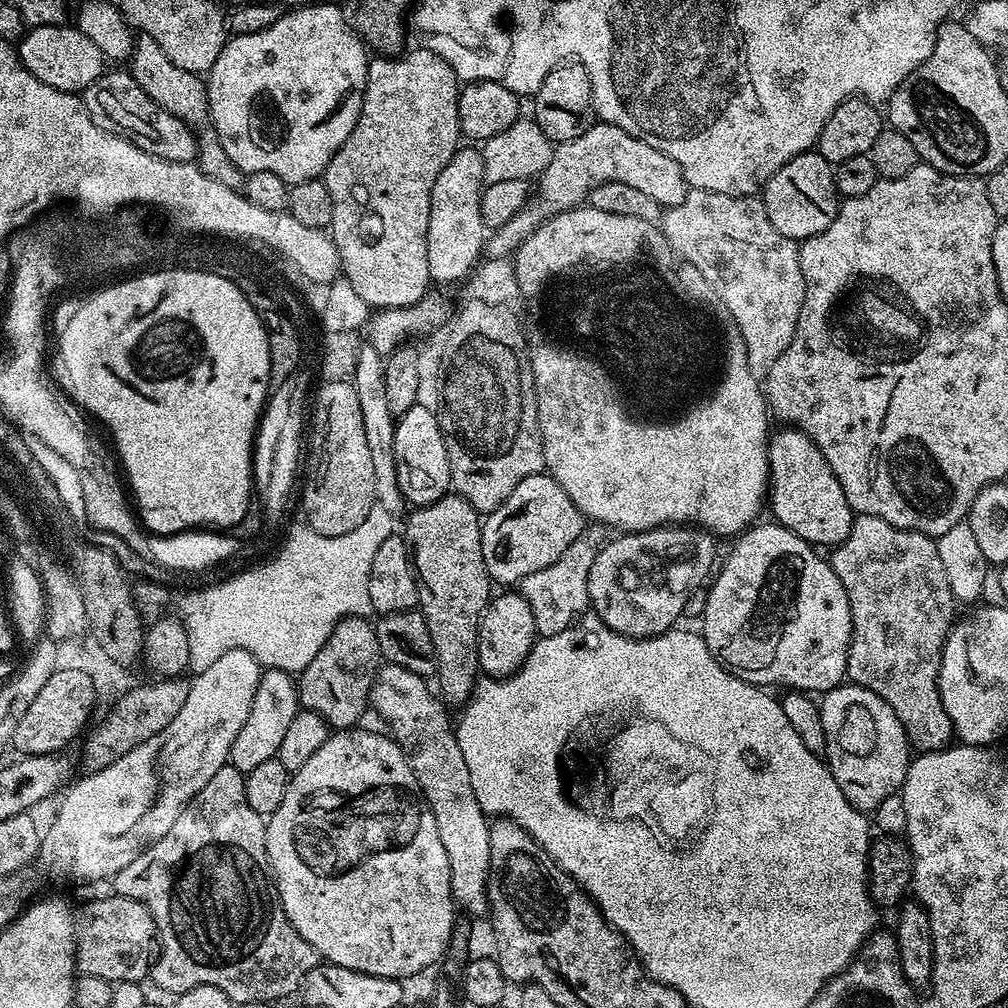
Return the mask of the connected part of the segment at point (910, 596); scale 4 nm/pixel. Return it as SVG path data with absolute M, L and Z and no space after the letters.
M857 515L853 519L850 534L842 543L835 545L831 549L831 552L830 563L832 569L834 570L834 574L838 574L838 582L842 582L842 590L846 590L846 598L850 602L852 641L850 642L850 650L848 651L847 679L851 683L862 686L871 692L876 692L881 696L886 702L886 706L890 706L890 710L894 710L898 722L902 722L904 733L908 735L909 745L913 749L919 750L920 752L938 752L942 748L949 747L953 743L954 733L952 723L950 722L950 714L946 714L946 710L942 706L938 681L940 678L940 659L944 653L944 643L948 637L948 632L951 630L954 617L957 615L955 612L956 608L958 609L958 601L952 596L950 582L946 579L946 570L942 567L942 558L938 554L936 540L921 532L911 532L910 530L902 530L898 526L890 526L890 522L886 522L882 518Z

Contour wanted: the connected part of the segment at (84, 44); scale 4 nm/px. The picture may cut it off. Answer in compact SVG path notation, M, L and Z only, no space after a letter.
M37 24L29 27L18 41L20 61L38 78L38 82L46 82L46 86L54 86L54 90L83 93L85 88L104 75L106 61L104 55L82 34L79 27L62 24Z

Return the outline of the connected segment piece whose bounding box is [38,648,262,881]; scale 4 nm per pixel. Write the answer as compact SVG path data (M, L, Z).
M228 649L218 662L191 677L186 702L164 730L134 746L104 769L82 775L84 777L77 784L69 783L68 793L66 788L59 797L60 809L40 842L38 865L41 870L53 872L64 880L107 881L118 870L130 866L130 862L143 854L149 844L162 838L162 834L174 826L178 814L191 802L194 794L198 794L198 790L202 790L202 786L206 786L206 782L210 782L210 778L214 778L214 774L229 763L228 755L246 714L250 712L250 702L254 702L254 690L260 681L261 671L262 665L246 650Z

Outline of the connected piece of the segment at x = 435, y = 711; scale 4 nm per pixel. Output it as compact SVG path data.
M385 663L376 673L376 681L372 684L368 695L370 708L388 723L387 731L397 746L404 751L404 757L408 760L410 770L420 784L420 793L424 795L424 801L434 814L434 822L438 822L438 838L442 838L442 846L446 846L446 854L450 862L450 886L453 901L463 911L465 908L472 916L487 917L489 915L490 840L488 830L490 824L483 810L478 806L478 798L474 798L474 786L470 786L470 770L466 770L466 762L462 758L462 750L458 746L455 731L450 730L450 720L448 724L443 710L440 709L441 701L433 689L433 693L428 689L428 683L425 677L414 674L402 666Z

